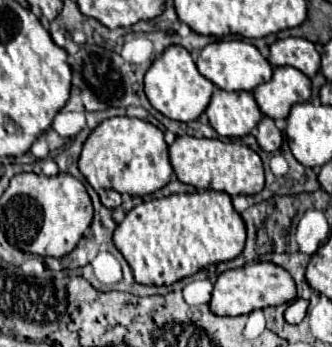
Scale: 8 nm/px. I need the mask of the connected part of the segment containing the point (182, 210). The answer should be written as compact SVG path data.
M185 192L145 200L131 208L117 226L113 242L131 266L135 282L167 286L211 264L239 256L245 244L245 224L225 192Z

